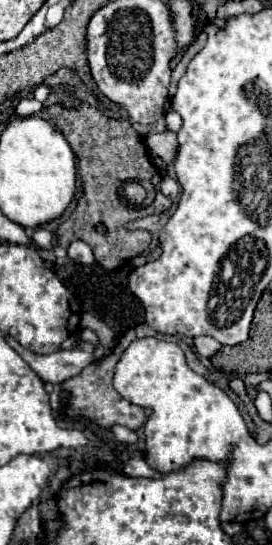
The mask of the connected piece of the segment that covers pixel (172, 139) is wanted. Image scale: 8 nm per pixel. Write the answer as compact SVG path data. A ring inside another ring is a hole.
M164 130L164 132L160 132L160 134L152 134L152 136L148 136L146 144L148 144L150 154L160 156L166 164L170 164L170 162L174 160L176 150L178 150L176 134L170 132L170 130Z

